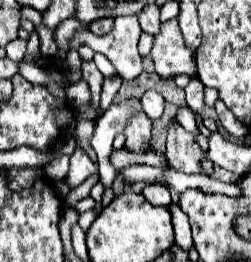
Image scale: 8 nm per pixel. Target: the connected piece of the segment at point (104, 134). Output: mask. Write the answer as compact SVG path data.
M127 100L119 106L111 106L95 122L95 130L93 130L93 136L91 136L91 148L95 150L95 154L99 158L99 176L101 176L101 182L105 184L105 188L113 186L113 178L117 174L117 170L109 162L109 156L113 152L113 138L115 138L117 132L123 132L125 122L137 110L141 110L139 100Z

